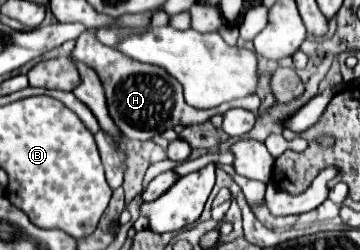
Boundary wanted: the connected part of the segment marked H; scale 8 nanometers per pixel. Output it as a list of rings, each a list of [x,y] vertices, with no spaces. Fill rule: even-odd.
[[[88,29],[76,39],[72,59],[88,63],[88,67],[92,67],[98,73],[98,77],[104,85],[104,91],[106,91],[110,117],[114,119],[118,129],[128,139],[138,139],[138,141],[152,139],[152,137],[164,133],[166,129],[170,129],[170,121],[172,121],[172,127],[176,127],[176,125],[186,127],[186,125],[206,123],[212,115],[224,113],[232,107],[242,107],[242,109],[250,109],[250,111],[258,111],[258,107],[260,107],[258,95],[250,95],[248,99],[236,99],[230,105],[220,105],[214,109],[190,107],[184,101],[182,85],[176,79],[172,79],[168,75],[168,71],[164,71],[162,67],[156,67],[156,65],[140,63],[136,59],[128,59],[126,55],[118,55],[116,49],[106,47],[96,39],[96,29]],[[170,83],[172,83],[172,87],[170,87]]]

